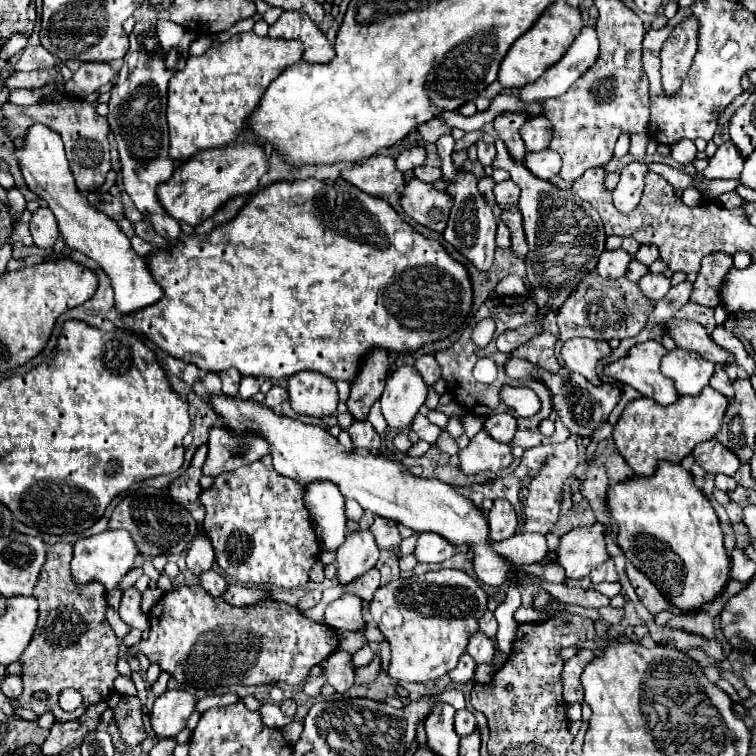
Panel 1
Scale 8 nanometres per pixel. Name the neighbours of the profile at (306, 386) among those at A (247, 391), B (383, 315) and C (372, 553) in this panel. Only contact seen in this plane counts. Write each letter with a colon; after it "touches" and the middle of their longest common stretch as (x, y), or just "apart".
A: apart
B: touches (312, 371)
C: apart

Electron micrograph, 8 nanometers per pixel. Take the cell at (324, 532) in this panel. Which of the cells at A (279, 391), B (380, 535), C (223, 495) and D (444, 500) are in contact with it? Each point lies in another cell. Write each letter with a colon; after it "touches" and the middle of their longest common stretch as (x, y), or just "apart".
A: apart
B: apart
C: touches (311, 519)
D: touches (329, 482)

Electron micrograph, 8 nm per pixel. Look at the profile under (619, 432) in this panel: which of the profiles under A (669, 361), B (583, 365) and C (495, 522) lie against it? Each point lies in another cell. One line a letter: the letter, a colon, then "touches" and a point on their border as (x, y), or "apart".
A: touches (695, 395)
B: apart
C: apart

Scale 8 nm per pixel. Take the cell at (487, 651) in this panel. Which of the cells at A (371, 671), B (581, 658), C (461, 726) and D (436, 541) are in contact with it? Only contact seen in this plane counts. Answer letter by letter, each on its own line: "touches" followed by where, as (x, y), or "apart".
A: apart
B: apart
C: apart
D: apart

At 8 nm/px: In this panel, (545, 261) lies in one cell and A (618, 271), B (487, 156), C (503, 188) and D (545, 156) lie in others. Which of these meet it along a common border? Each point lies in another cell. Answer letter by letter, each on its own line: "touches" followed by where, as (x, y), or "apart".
A: touches (598, 261)
B: touches (496, 154)
C: touches (519, 190)
D: touches (534, 174)

